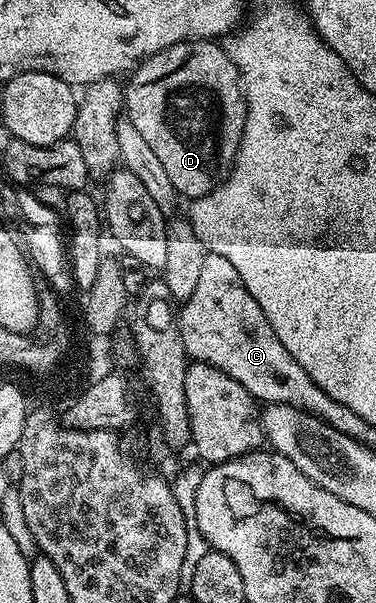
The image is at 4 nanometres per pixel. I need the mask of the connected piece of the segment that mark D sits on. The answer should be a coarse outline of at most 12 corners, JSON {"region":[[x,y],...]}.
{"region":[[226,48],[140,61],[126,120],[180,198],[231,174],[247,118]]}

